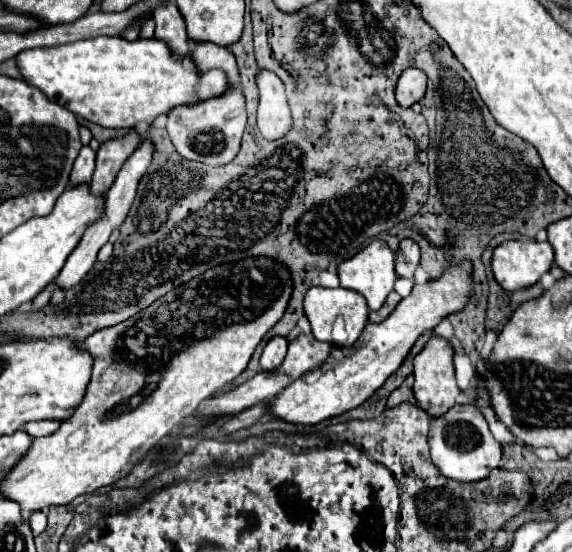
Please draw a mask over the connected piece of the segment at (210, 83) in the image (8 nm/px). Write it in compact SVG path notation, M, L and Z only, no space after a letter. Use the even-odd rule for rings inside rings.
M96 37L90 41L80 41L78 47L48 47L32 49L16 55L16 65L20 75L30 85L38 87L52 103L70 109L74 115L112 129L132 129L138 123L152 123L158 115L168 113L170 107L180 103L196 103L212 95L220 95L226 87L224 71L212 69L206 75L198 75L194 67L186 69L158 39L136 39L128 41L124 37Z

